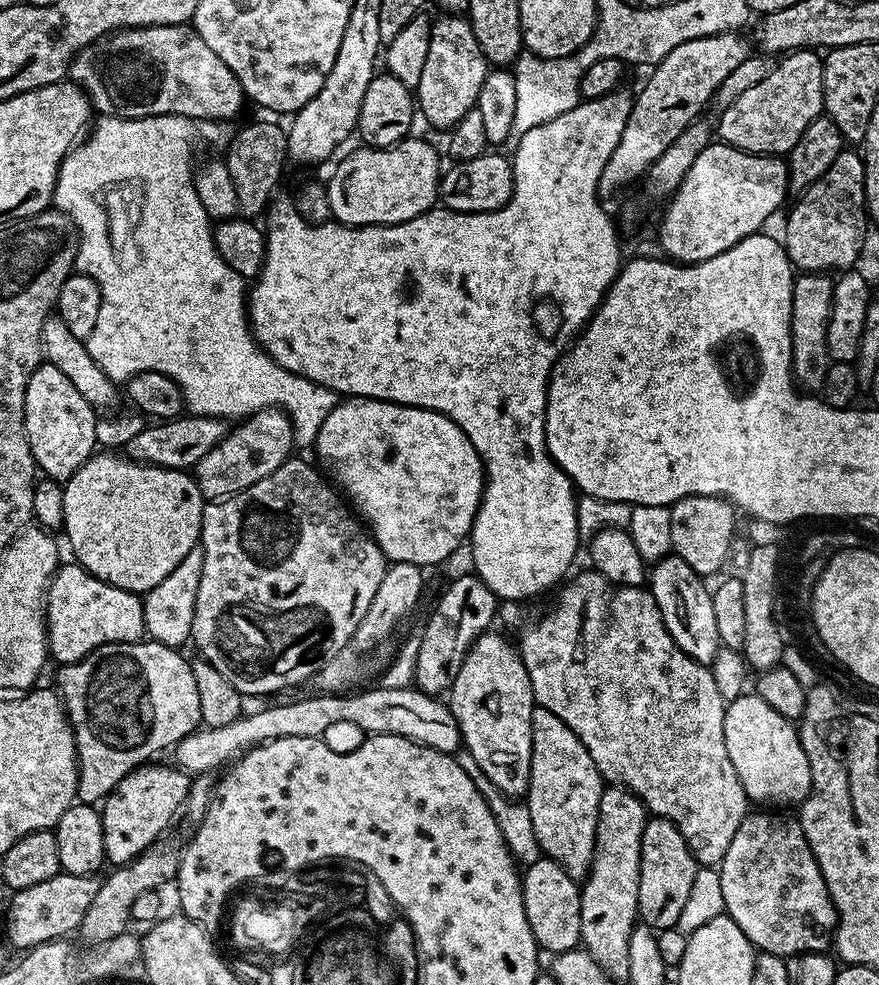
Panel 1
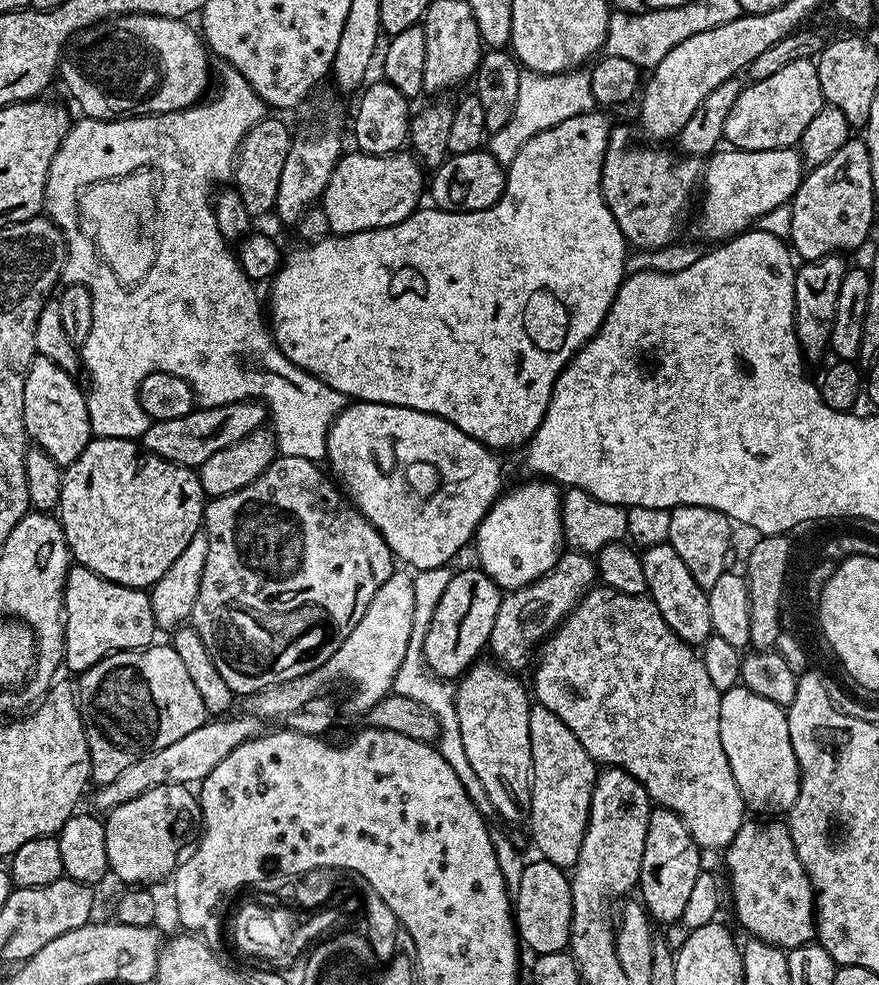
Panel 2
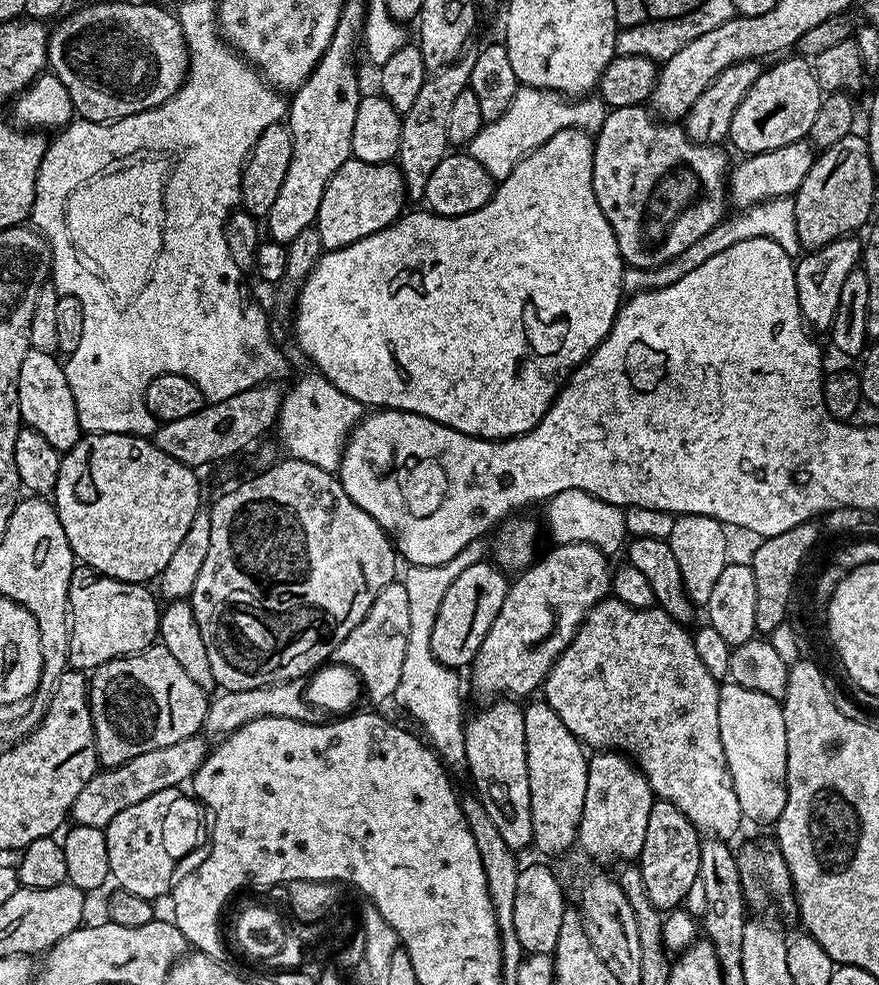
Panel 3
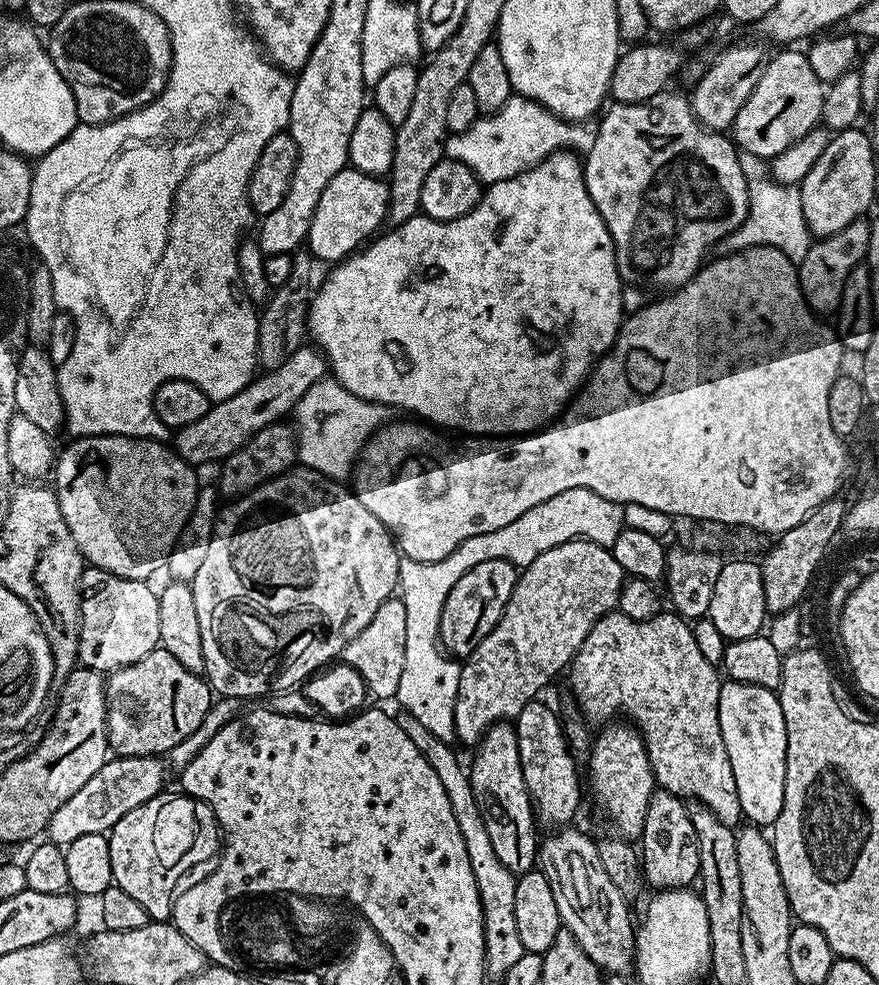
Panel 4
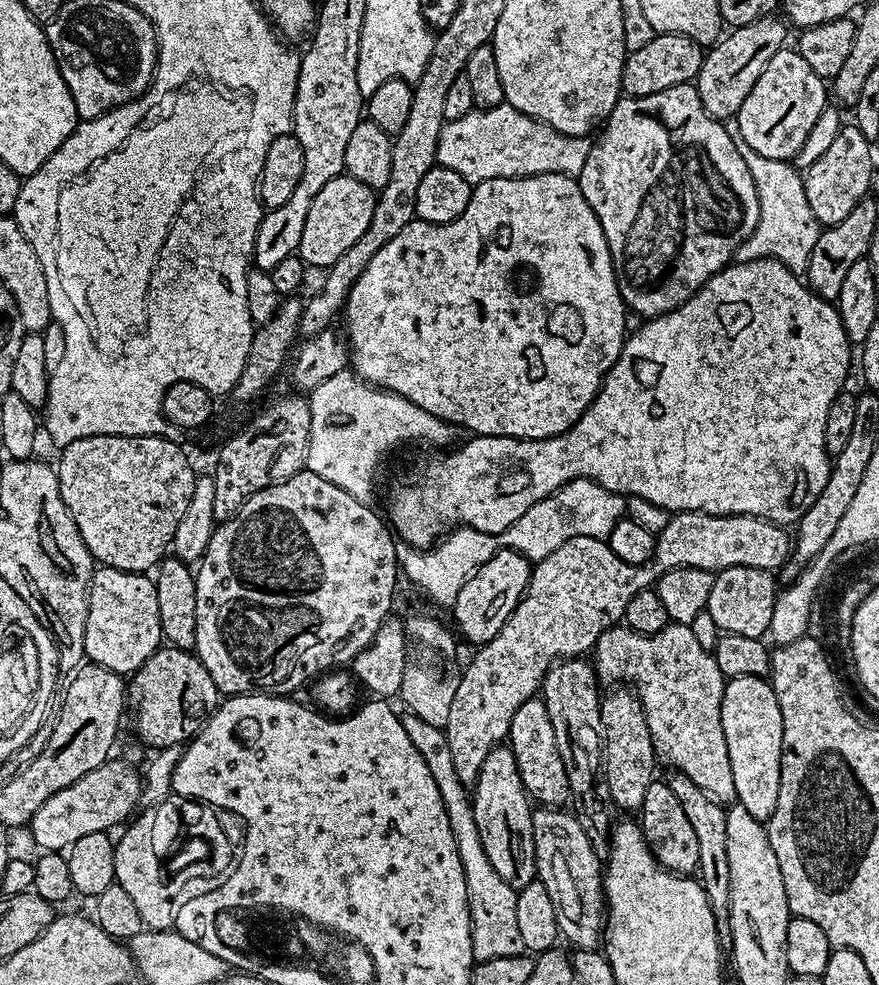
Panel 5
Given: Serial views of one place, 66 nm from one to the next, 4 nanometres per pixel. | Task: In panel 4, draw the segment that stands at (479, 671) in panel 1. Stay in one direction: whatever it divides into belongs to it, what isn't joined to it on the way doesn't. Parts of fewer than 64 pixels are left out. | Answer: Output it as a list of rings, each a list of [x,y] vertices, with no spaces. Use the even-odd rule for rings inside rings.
[[[508,722],[493,724],[488,733],[480,739],[475,752],[472,768],[470,766],[472,788],[485,815],[486,831],[490,834],[494,851],[512,873],[533,871],[538,860],[538,820],[534,815],[532,798],[528,795],[526,778],[522,774],[515,727]]]

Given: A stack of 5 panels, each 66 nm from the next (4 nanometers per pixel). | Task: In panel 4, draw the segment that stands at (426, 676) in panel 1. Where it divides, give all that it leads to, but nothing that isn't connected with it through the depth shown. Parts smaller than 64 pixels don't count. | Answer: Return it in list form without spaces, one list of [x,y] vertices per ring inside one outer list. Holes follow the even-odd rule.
[[[500,558],[500,560],[484,560],[481,564],[473,563],[468,571],[456,577],[454,586],[446,598],[446,606],[442,606],[442,618],[440,619],[439,643],[445,653],[456,658],[467,658],[478,646],[478,642],[482,642],[482,638],[486,638],[486,634],[494,630],[498,618],[502,618],[506,602],[510,602],[510,594],[516,584],[517,575],[516,565],[511,564],[506,558]]]

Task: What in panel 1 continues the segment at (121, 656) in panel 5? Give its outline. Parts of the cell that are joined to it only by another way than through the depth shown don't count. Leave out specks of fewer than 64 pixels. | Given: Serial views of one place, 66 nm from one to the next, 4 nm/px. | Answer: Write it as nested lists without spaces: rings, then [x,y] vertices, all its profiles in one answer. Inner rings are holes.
[[[75,562],[61,563],[48,586],[46,597],[48,638],[55,659],[57,656],[61,665],[73,664],[104,644],[135,644],[145,639],[143,604],[143,599],[137,593],[127,592],[118,586],[107,584],[105,580],[91,576],[86,569]]]

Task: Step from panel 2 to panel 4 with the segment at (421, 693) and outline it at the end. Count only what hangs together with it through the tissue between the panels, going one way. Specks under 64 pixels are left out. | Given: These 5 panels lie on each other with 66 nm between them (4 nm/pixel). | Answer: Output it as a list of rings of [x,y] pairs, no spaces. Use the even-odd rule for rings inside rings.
[[[407,558],[400,561],[400,582],[398,585],[399,598],[406,606],[406,644],[405,661],[402,676],[399,679],[398,690],[394,697],[395,703],[401,709],[409,711],[418,718],[423,726],[430,730],[438,739],[447,742],[456,740],[456,727],[454,726],[454,702],[458,696],[458,678],[460,677],[460,664],[451,655],[442,654],[438,647],[440,638],[440,619],[442,606],[446,606],[446,598],[454,586],[457,576],[468,571],[469,561],[449,559],[439,564],[423,564],[417,560]]]

